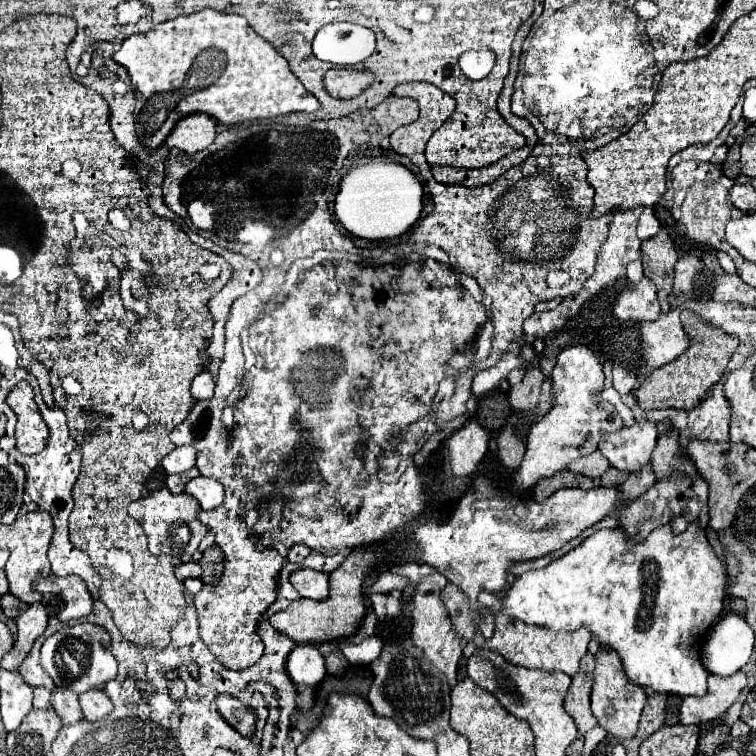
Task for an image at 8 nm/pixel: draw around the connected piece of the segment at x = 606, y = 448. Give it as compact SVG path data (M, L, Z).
M651 420L623 426L617 432L605 434L599 444L599 452L617 470L637 472L651 460L651 452L657 442L657 424Z

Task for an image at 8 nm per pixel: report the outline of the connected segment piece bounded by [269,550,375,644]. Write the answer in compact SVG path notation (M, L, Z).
M353 550L345 562L331 572L331 590L329 598L321 602L313 600L297 600L293 602L287 610L281 610L269 618L269 624L279 630L281 634L289 636L295 644L321 644L321 642L331 642L337 638L349 638L359 630L359 624L363 622L365 616L365 604L363 604L363 578L367 570L375 562L375 552L367 550Z

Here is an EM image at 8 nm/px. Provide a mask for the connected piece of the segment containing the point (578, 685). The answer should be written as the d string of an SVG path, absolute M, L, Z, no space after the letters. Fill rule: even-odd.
M587 652L581 660L579 672L573 676L573 682L569 686L569 692L565 696L565 710L573 716L577 728L581 734L597 726L597 718L591 712L591 684L593 684L593 668L595 668L595 656Z

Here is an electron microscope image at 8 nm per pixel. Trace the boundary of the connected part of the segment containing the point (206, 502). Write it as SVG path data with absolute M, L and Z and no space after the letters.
M197 476L187 482L185 492L195 500L199 500L203 510L213 510L223 502L223 486L213 478Z

